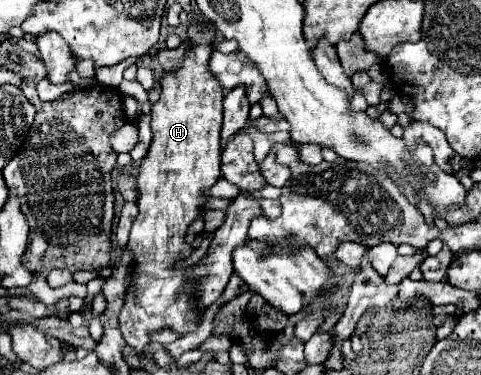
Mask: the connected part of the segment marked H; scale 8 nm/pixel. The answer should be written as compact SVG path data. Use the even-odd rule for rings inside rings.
M194 17L188 25L188 43L190 51L184 55L180 69L162 73L160 77L160 99L152 105L152 143L148 149L148 155L142 159L140 171L138 171L138 217L130 231L128 249L134 255L134 273L130 281L130 289L126 293L124 307L120 311L120 333L128 345L132 345L136 351L142 351L144 345L150 343L150 333L162 327L168 327L174 333L192 333L198 329L202 315L196 309L196 303L192 301L190 293L178 295L178 289L186 281L186 273L190 269L174 269L174 265L188 255L192 255L192 247L184 241L188 225L202 215L200 207L206 201L202 197L204 189L210 189L218 177L220 177L220 129L222 129L222 99L224 89L218 83L218 79L210 73L208 61L214 51L216 41L216 29L202 17Z

